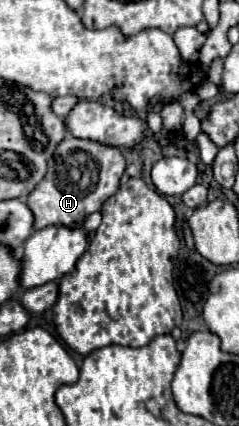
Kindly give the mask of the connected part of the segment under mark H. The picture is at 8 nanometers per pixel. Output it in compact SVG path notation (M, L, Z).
M67 134L55 156L49 160L47 176L27 198L27 204L35 214L35 228L79 226L91 212L97 212L103 202L117 192L123 172L125 158L119 148L95 144L93 140L81 140Z

